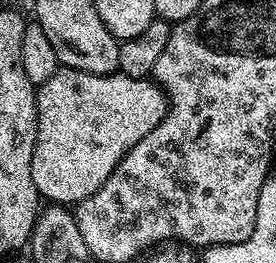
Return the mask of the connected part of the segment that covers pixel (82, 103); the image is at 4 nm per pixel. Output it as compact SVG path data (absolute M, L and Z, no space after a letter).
M61 66L60 70L54 73L54 77L50 77L50 81L41 83L36 87L36 144L32 154L30 177L34 177L34 185L41 200L52 205L75 205L86 201L86 197L90 197L90 193L98 193L98 189L102 189L106 177L110 177L110 173L114 173L114 169L120 164L122 157L126 157L126 153L130 153L130 149L134 149L134 145L138 145L138 141L142 141L142 137L146 137L146 133L150 133L150 129L159 125L166 117L167 112L168 96L164 94L164 90L160 88L159 83L151 78L126 77L119 73L95 75L94 73L79 71L73 67Z

